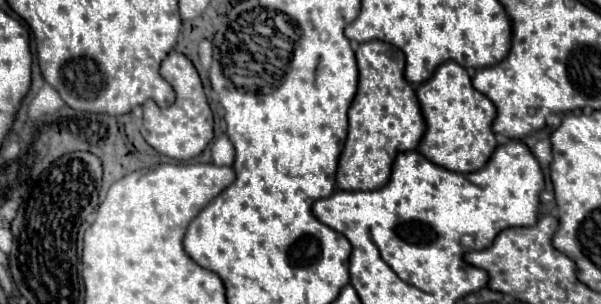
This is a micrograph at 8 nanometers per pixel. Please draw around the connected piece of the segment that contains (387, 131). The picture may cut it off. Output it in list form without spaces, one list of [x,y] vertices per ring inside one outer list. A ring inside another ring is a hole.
[[[370,40],[358,46],[356,60],[358,60],[358,72],[360,72],[358,92],[348,110],[348,136],[346,136],[342,154],[340,154],[336,184],[340,190],[376,190],[388,182],[390,168],[392,168],[396,154],[404,150],[416,150],[424,134],[424,118],[422,118],[416,92],[404,78],[406,60],[400,48],[390,46],[382,40]]]

